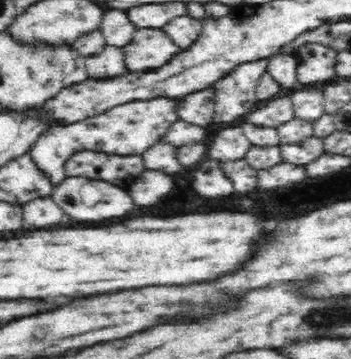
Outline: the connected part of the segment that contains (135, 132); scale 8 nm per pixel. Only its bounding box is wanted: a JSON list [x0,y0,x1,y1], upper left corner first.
[28,98,179,186]

